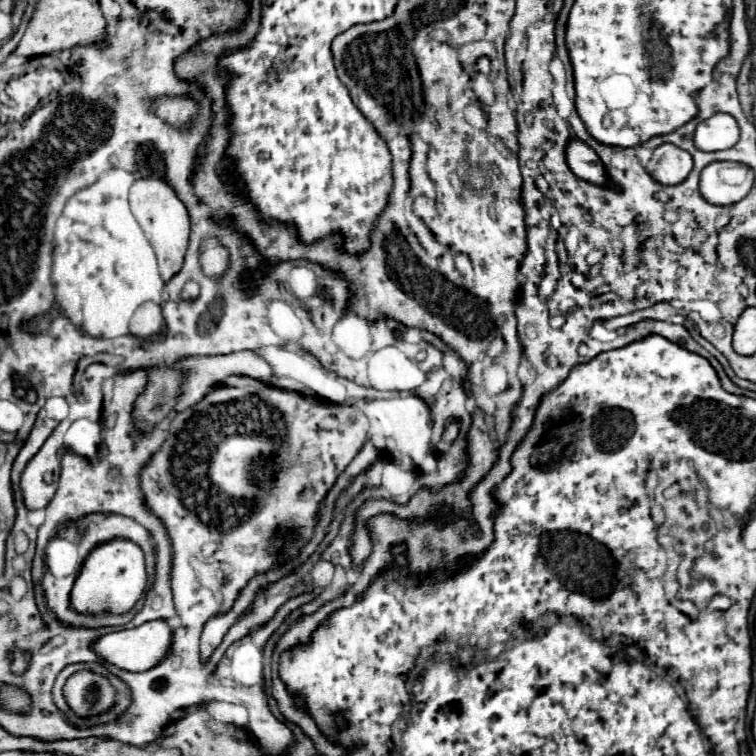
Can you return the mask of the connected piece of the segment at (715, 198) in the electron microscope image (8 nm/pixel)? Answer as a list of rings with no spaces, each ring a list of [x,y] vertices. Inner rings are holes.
[[[711,163],[701,171],[699,193],[711,205],[733,205],[753,187],[753,169],[743,163]]]

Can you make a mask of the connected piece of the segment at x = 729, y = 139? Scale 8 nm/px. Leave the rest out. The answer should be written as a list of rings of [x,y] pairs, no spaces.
[[[717,113],[697,125],[693,141],[697,149],[709,153],[729,149],[739,141],[739,125],[731,115]]]

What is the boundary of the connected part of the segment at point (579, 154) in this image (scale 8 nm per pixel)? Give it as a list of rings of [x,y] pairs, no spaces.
[[[577,137],[569,139],[569,147],[565,149],[565,157],[567,157],[567,163],[569,163],[571,171],[577,177],[581,177],[581,179],[585,179],[589,183],[597,183],[597,185],[607,183],[607,175],[605,175],[601,159],[581,139],[577,139]]]

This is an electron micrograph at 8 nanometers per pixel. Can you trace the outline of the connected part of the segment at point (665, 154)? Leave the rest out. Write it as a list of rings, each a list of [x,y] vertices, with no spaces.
[[[665,143],[653,151],[653,157],[647,163],[647,173],[661,185],[681,183],[693,169],[693,159],[687,151]]]

